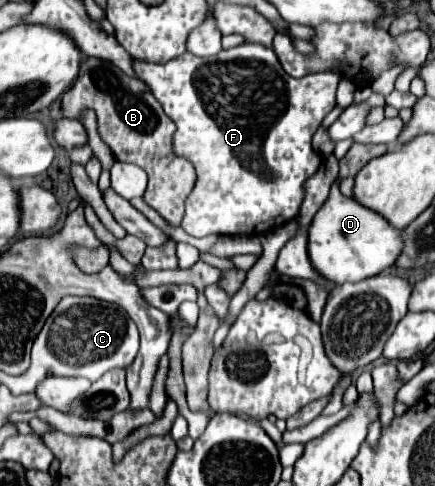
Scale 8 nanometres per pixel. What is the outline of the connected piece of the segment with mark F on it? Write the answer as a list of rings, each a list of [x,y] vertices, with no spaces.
[[[251,42],[221,50],[217,56],[209,58],[197,58],[187,52],[161,66],[139,60],[133,60],[133,66],[137,66],[135,72],[147,82],[165,114],[177,126],[173,152],[187,158],[197,172],[197,182],[185,200],[185,216],[181,220],[181,228],[189,236],[263,234],[297,216],[303,198],[303,182],[313,176],[321,164],[321,158],[311,148],[311,136],[319,128],[321,118],[335,108],[337,74],[317,72],[299,80],[291,78],[285,74],[271,48]]]

